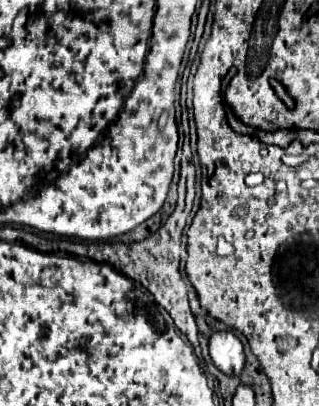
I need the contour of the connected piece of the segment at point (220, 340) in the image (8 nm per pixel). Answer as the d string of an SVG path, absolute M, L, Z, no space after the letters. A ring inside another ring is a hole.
M231 331L213 333L209 339L209 353L213 365L225 375L239 377L245 367L245 353L241 341Z

